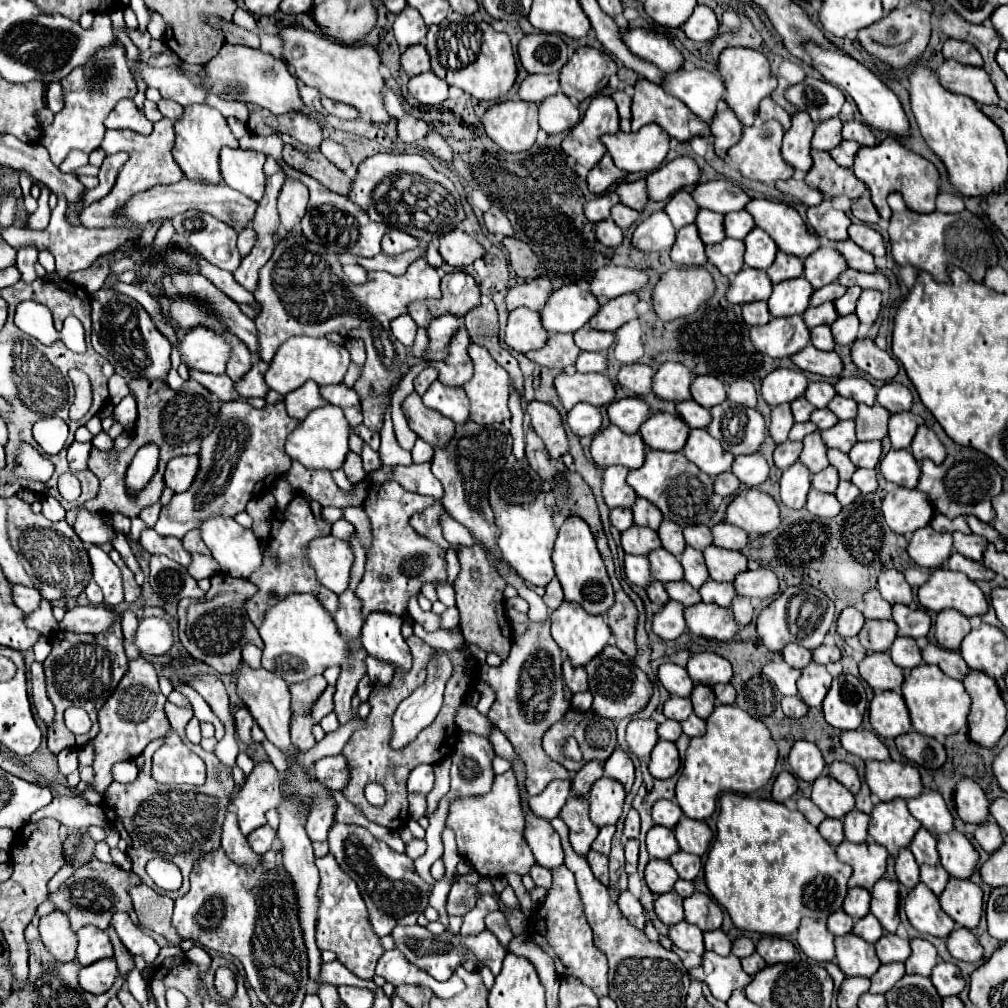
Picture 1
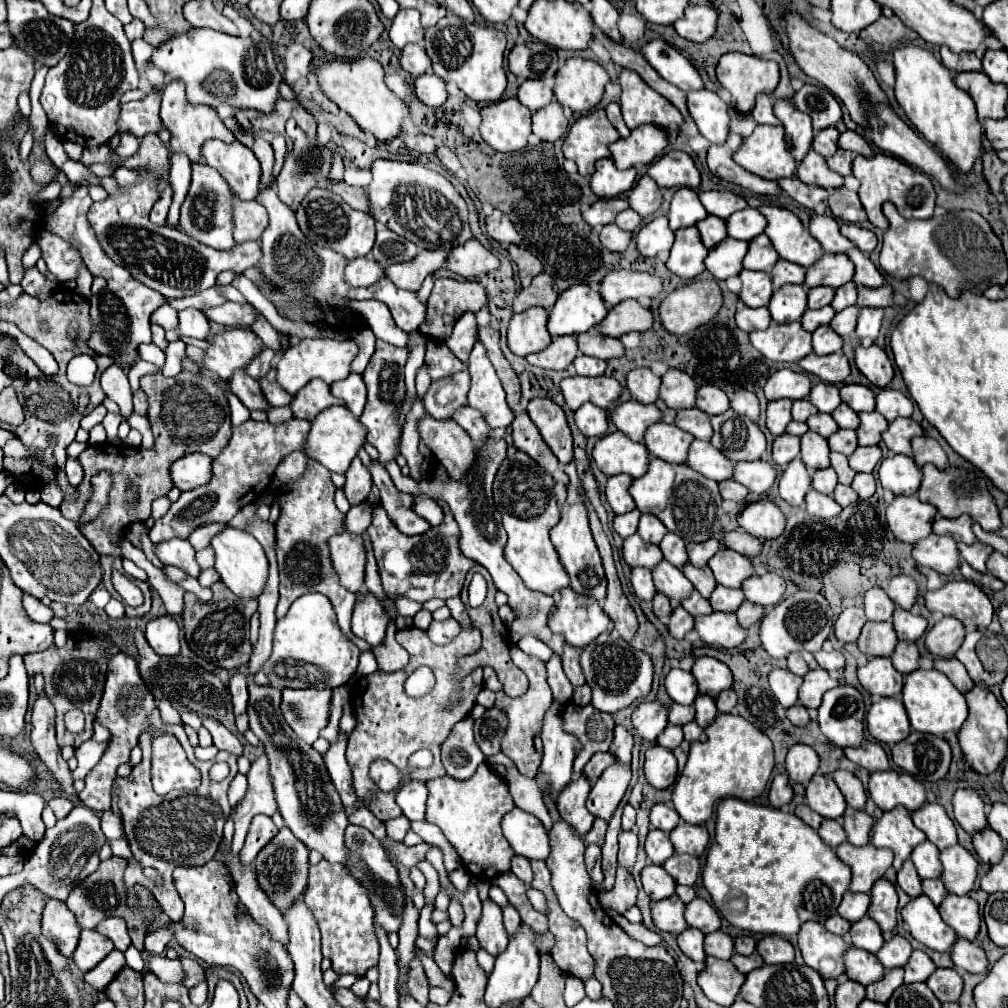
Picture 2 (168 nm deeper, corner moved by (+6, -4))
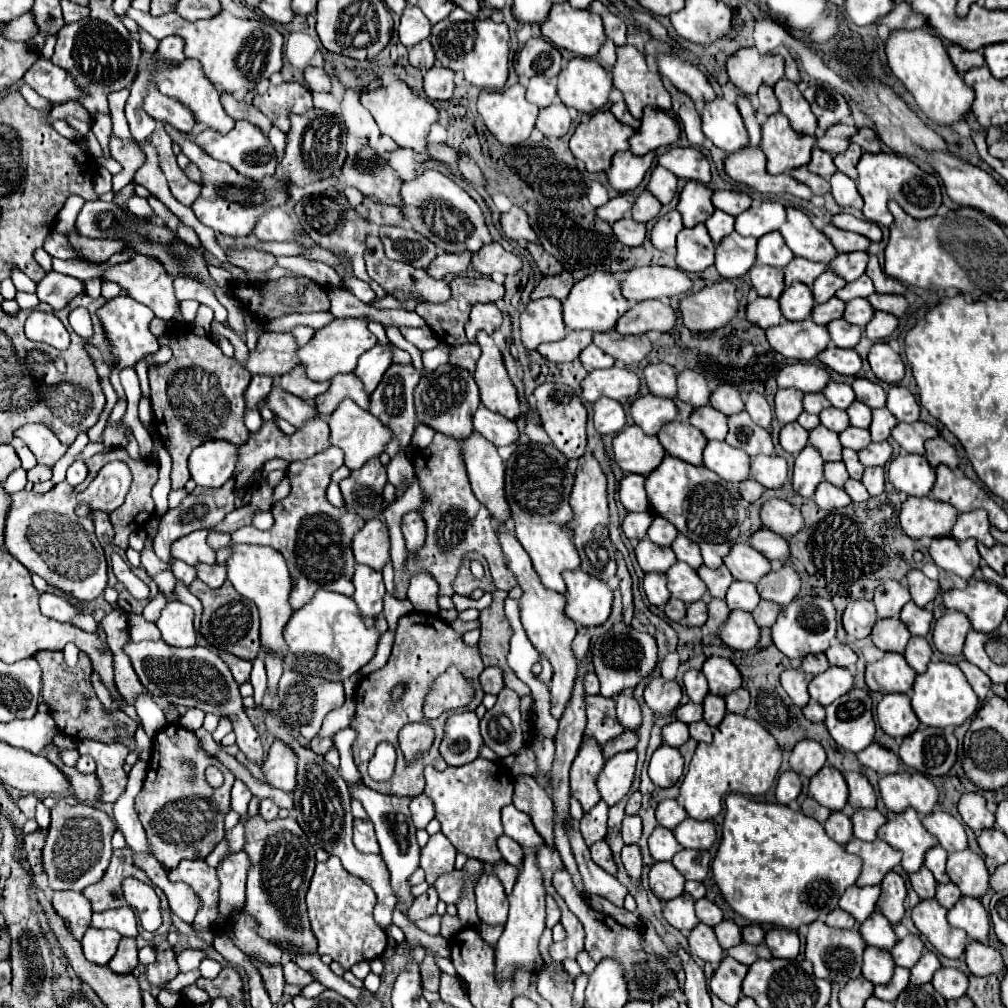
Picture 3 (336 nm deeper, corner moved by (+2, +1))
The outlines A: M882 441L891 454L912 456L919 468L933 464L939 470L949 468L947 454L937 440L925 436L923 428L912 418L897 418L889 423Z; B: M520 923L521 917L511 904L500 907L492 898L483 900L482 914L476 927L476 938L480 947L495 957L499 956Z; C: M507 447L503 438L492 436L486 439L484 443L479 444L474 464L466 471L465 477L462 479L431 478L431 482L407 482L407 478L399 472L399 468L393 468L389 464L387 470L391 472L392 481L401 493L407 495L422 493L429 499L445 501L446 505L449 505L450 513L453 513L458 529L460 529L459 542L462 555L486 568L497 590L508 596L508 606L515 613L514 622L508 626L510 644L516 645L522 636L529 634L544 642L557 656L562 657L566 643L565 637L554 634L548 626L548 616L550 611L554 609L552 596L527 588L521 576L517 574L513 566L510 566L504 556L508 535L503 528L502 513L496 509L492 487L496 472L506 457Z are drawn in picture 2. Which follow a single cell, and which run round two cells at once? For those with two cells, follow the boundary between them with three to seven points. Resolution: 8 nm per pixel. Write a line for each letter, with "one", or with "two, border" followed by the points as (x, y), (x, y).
A: two, border (924, 435), (915, 436), (910, 441), (912, 455)
B: two, border (502, 907), (503, 924), (509, 937)
C: one

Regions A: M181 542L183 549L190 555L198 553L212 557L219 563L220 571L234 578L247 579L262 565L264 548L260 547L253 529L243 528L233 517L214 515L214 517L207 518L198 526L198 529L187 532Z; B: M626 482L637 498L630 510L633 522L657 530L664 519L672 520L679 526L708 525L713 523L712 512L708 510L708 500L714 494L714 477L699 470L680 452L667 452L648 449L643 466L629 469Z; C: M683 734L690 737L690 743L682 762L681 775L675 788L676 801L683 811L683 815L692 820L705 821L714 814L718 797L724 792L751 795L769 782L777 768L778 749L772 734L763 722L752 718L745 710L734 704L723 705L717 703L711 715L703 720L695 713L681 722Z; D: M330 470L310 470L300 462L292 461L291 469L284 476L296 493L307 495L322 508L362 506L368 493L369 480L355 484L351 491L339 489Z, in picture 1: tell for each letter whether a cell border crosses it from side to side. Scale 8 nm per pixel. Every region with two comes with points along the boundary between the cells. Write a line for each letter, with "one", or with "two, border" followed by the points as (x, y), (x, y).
A: two, border (198, 528), (199, 535), (212, 556)
B: two, border (637, 497), (644, 497), (650, 501), (664, 518)
C: two, border (706, 720), (705, 731), (700, 736), (690, 738)
D: one

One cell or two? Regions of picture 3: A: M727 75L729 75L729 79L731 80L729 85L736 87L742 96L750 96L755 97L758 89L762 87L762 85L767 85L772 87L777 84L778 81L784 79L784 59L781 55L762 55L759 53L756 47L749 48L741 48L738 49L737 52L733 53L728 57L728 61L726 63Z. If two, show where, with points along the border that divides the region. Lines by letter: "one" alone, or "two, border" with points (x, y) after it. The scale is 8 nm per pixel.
A: one

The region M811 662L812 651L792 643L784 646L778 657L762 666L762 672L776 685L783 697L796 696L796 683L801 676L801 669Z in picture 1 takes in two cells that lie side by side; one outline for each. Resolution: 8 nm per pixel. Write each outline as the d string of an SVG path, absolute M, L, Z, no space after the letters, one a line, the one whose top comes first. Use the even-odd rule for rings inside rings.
M792 643L784 646L778 657L783 659L791 668L802 669L812 662L812 651Z
M776 657L762 666L762 672L776 685L783 697L798 695L796 683L801 676L801 669L791 668L783 659Z

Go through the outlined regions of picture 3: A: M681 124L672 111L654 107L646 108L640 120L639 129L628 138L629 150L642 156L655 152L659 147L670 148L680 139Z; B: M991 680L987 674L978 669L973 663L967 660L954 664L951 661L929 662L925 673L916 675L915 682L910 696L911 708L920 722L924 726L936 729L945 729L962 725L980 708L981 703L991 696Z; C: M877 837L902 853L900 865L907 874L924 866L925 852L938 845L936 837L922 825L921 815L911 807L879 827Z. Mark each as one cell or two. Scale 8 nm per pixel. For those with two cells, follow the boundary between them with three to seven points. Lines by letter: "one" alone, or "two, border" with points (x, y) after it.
A: one
B: two, border (958, 665), (972, 690), (982, 701)
C: one

